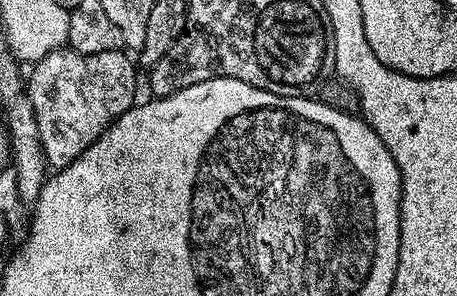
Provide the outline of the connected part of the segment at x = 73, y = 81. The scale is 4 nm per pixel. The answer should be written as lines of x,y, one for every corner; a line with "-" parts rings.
65,46
46,54
46,58
31,65
32,76
27,77
28,101
34,106
34,118
38,122
38,134
42,142
44,157
53,169
70,166
74,158
85,152
122,114
126,114
137,103
136,68
127,51
106,54
82,54

